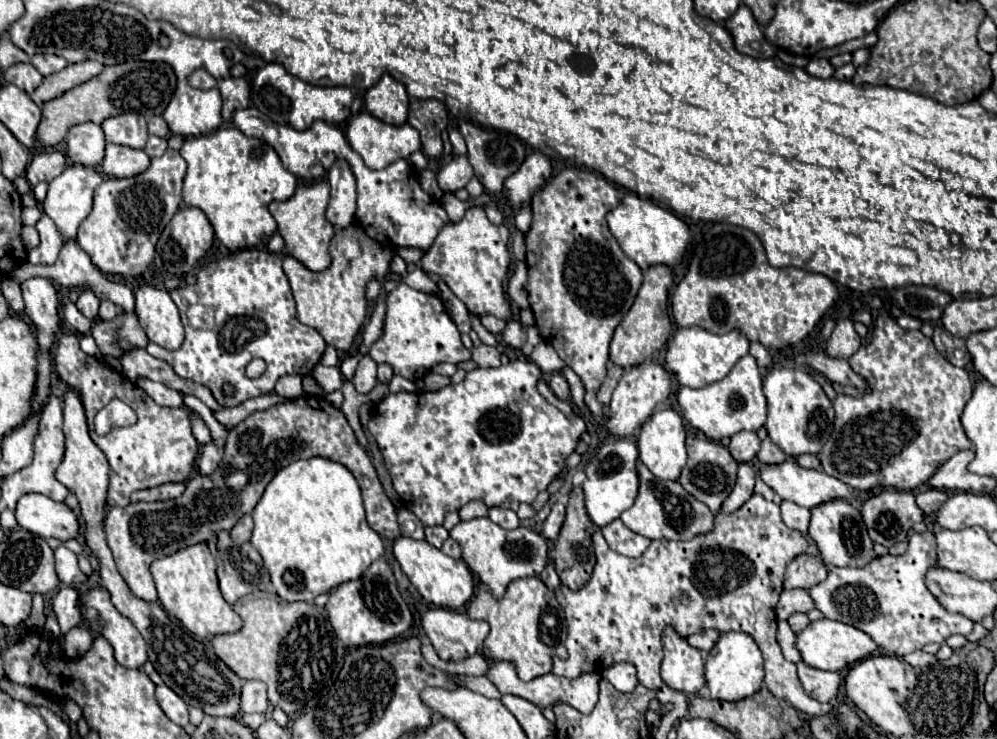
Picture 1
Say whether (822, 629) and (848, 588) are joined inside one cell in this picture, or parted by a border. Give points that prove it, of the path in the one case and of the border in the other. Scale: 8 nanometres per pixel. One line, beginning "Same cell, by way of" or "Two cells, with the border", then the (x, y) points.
Two cells, with the border (824, 617), (838, 620), (845, 624), (852, 624), (855, 628), (866, 632), (866, 635), (871, 636), (877, 642), (880, 650)

